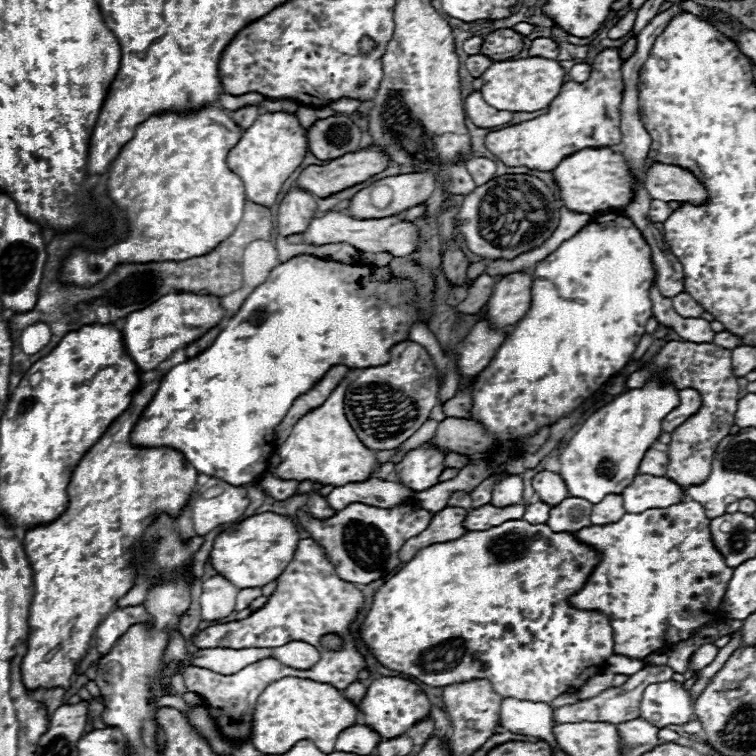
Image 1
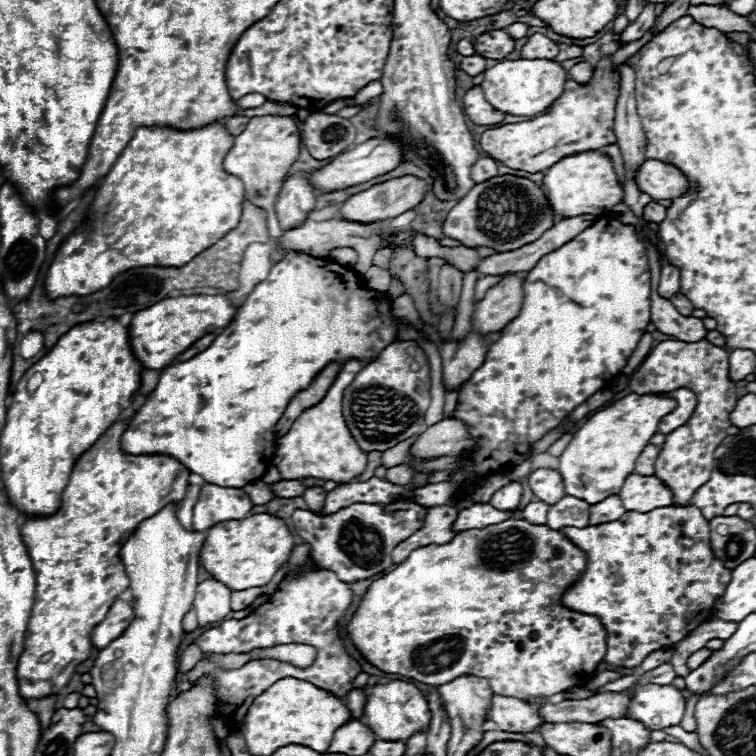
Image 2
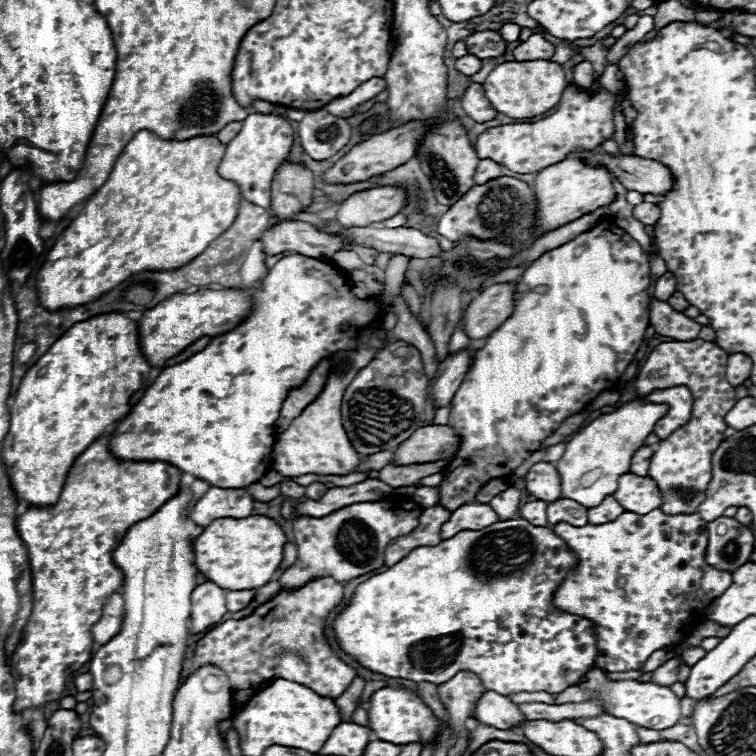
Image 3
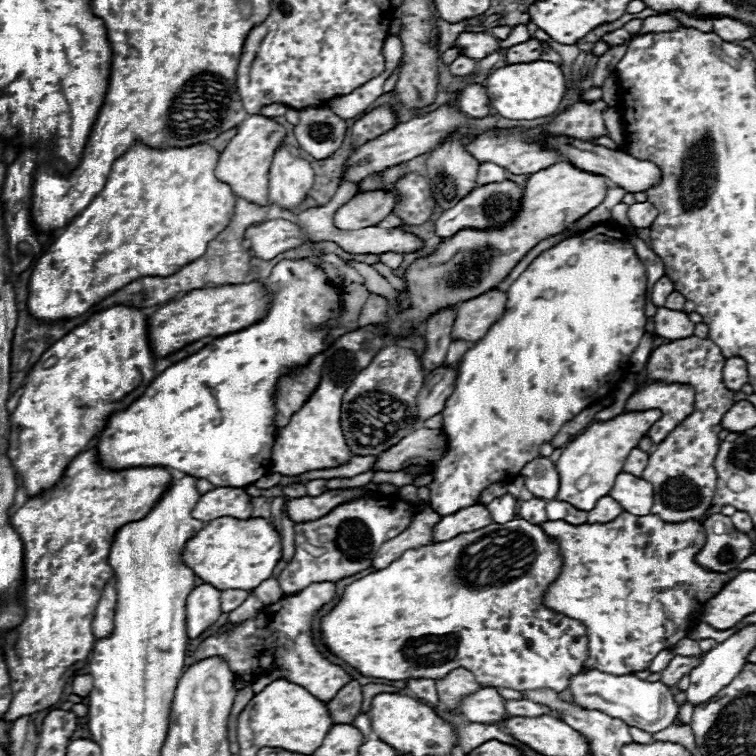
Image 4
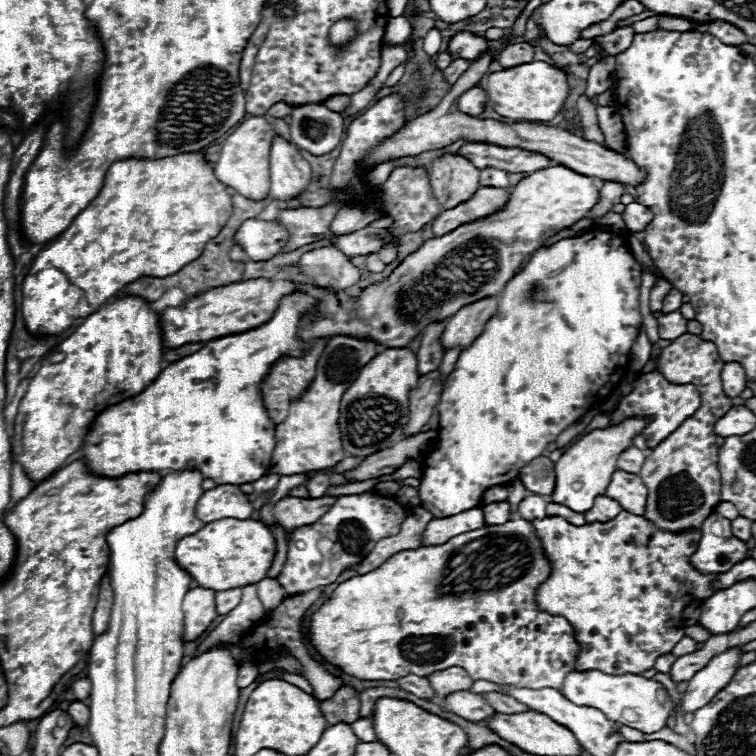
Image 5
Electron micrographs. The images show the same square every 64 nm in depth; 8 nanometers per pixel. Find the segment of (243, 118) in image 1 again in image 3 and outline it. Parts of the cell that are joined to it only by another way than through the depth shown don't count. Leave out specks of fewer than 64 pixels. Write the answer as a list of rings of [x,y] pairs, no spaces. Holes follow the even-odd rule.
[[[230,122],[226,128],[222,128],[222,130],[220,130],[220,134],[218,134],[220,142],[228,144],[228,142],[230,142],[238,132],[240,132],[240,128],[242,128],[242,122]]]

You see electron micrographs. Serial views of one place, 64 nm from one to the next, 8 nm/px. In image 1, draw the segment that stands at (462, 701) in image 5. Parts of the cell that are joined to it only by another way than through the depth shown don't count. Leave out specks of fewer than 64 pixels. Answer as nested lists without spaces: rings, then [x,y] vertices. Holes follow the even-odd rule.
[[[502,698],[500,726],[514,734],[538,736],[554,746],[552,708],[546,702]]]

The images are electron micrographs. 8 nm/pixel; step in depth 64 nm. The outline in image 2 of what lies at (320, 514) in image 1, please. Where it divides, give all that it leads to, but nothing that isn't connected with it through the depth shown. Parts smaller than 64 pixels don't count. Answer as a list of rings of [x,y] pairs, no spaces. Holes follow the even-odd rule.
[[[310,486],[310,488],[306,488],[306,492],[304,492],[302,496],[304,496],[306,504],[308,504],[308,510],[316,512],[316,510],[320,510],[320,508],[324,506],[326,490],[324,490],[324,488],[320,488],[320,486]]]

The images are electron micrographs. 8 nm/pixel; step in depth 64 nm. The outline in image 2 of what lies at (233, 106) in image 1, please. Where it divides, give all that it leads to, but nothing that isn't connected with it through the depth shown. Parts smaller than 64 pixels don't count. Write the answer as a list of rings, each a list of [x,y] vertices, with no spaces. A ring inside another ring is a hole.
[[[248,94],[246,98],[238,100],[236,106],[240,106],[240,108],[258,108],[258,106],[262,106],[264,102],[266,102],[266,98],[264,98],[262,94]]]

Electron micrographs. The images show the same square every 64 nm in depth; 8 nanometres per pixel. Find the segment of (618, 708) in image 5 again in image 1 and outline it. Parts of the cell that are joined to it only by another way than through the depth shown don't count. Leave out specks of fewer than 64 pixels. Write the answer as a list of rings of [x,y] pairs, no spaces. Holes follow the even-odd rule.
[[[674,680],[646,686],[638,710],[640,718],[652,722],[656,728],[684,724],[690,718],[696,718],[694,706],[690,702],[690,692],[686,692],[684,686]]]

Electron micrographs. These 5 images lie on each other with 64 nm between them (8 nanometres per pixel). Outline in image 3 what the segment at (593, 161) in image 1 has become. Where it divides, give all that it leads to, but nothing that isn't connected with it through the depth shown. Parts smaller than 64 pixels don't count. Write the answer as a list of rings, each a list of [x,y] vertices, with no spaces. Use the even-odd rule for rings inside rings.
[[[566,158],[558,164],[552,164],[540,170],[536,174],[532,188],[536,194],[536,224],[534,224],[536,234],[534,238],[540,238],[614,200],[612,174],[606,168],[590,168],[578,158]]]

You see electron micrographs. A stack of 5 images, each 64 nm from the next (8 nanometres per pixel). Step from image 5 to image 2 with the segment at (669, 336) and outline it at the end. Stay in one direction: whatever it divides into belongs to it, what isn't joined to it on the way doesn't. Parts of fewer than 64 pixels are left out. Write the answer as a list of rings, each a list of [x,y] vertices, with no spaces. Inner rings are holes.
[[[652,290],[650,302],[652,302],[652,324],[656,326],[658,332],[674,336],[676,340],[682,342],[698,342],[704,338],[706,328],[700,318],[680,314],[672,306],[672,302],[662,298],[656,290]]]

